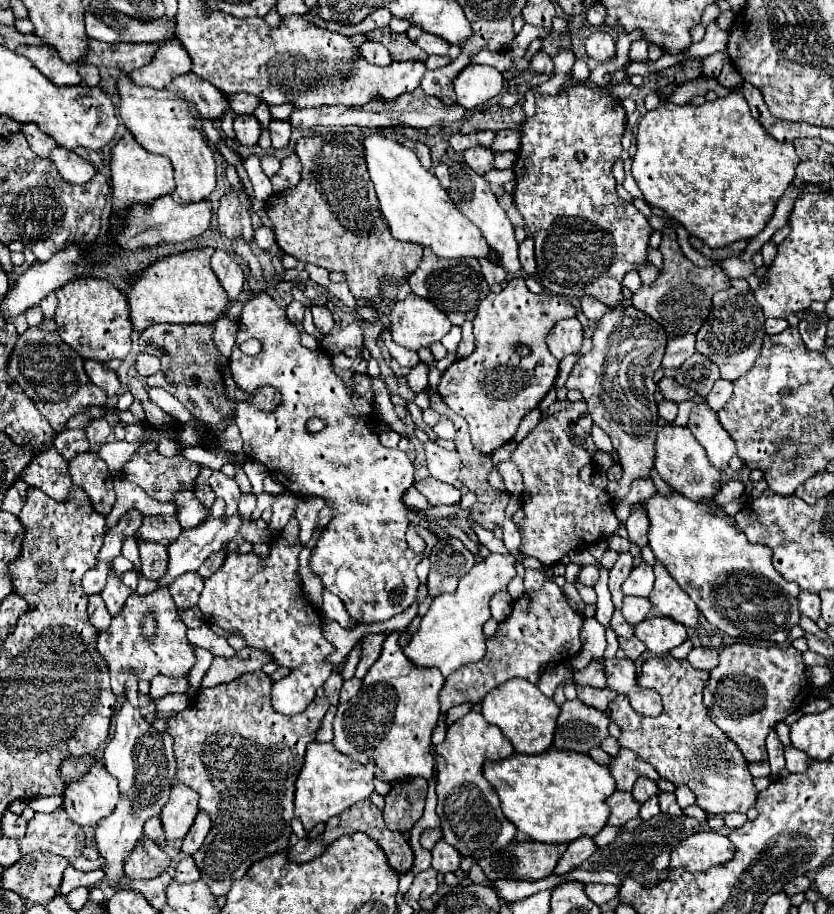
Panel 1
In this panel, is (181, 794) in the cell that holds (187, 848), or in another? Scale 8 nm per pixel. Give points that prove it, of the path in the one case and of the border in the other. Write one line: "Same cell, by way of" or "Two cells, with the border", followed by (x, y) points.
Two cells, with the border (182, 841), (183, 837), (186, 837), (186, 834), (190, 831), (190, 828), (192, 827), (192, 824), (194, 823), (196, 816), (199, 814), (199, 811)

